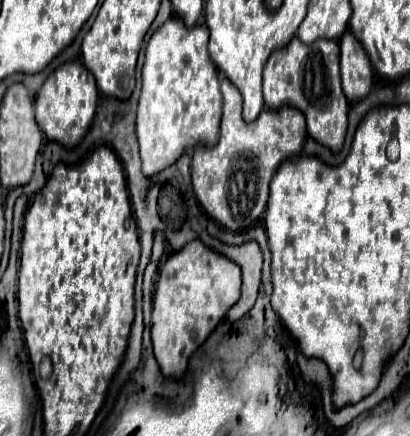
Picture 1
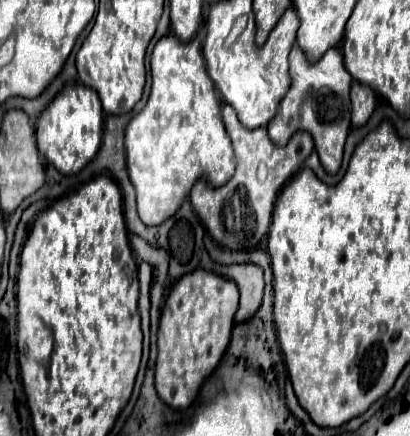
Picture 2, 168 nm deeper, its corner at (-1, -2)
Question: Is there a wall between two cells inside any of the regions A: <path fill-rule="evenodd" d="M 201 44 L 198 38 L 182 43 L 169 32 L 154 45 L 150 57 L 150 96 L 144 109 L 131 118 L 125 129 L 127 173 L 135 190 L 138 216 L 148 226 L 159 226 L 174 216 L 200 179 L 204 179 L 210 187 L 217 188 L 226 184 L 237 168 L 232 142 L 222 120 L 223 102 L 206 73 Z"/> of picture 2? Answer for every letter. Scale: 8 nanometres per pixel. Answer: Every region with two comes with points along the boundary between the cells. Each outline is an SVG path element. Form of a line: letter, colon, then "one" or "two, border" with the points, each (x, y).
A: one

